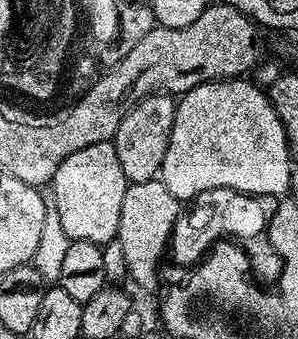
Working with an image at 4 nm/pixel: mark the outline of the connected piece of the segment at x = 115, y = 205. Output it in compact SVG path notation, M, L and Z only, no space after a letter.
M112 142L90 144L90 148L82 148L82 152L66 156L66 160L58 164L58 172L54 172L50 183L66 236L72 240L90 240L101 244L113 241L129 184L122 172L122 164L118 164L118 152Z

